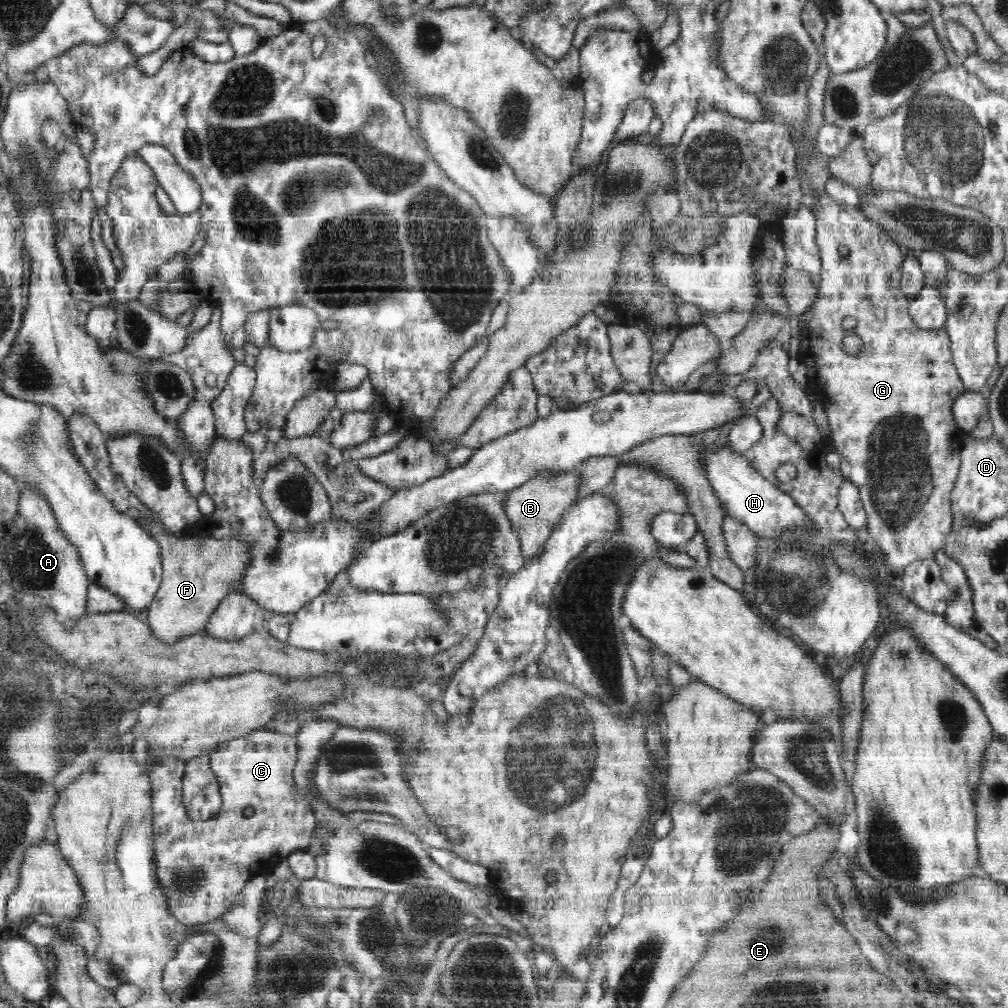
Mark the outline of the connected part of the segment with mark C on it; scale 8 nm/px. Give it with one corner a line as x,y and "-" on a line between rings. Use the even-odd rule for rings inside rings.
256,729
234,740
220,742
209,756
211,770
218,780
223,801
220,811
209,820
194,821
182,807
182,778
186,761
168,757
153,766
153,771
149,774
152,785
156,877
167,895
172,915
188,926
220,918
224,912
228,912
228,908
238,905
239,894
248,880
260,875
267,876
290,853
307,850
310,837
318,824
308,800
300,794
295,784
293,773
298,756
296,734
278,734
271,729
-
246,806
254,808
254,815
250,818
243,817

